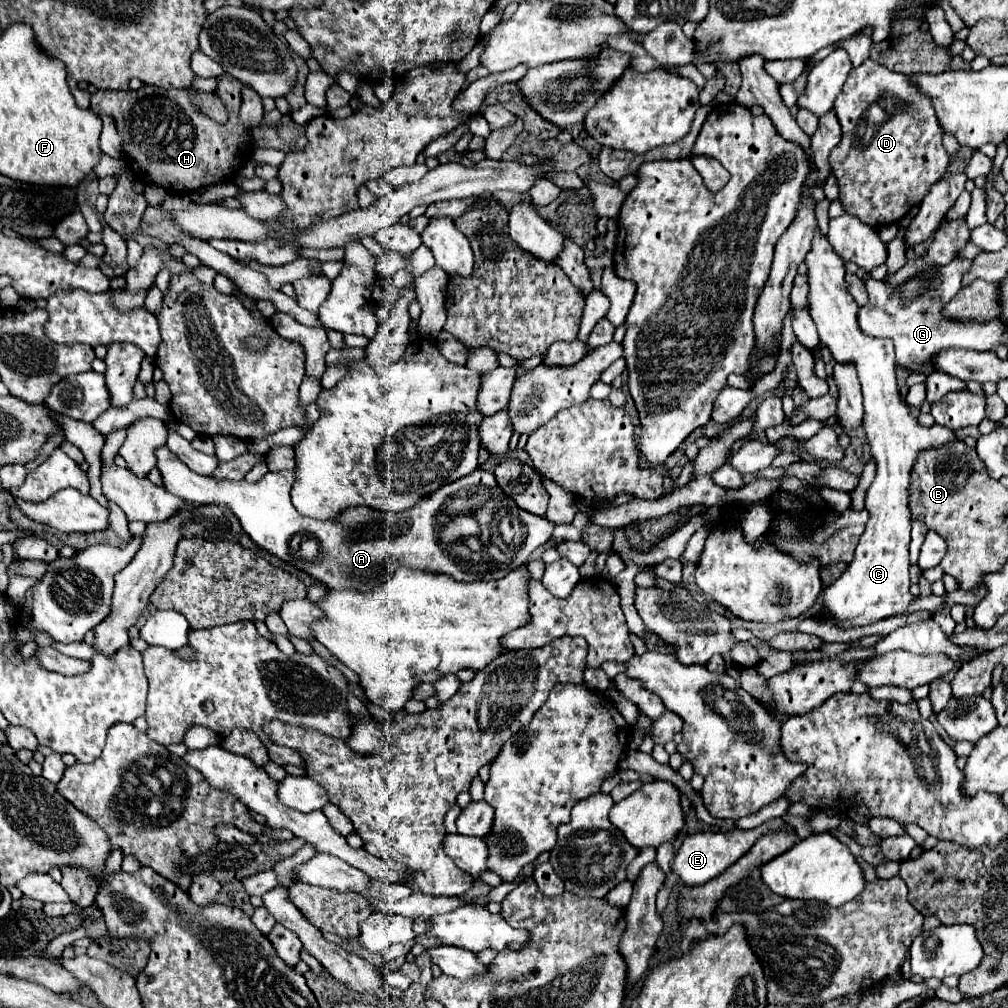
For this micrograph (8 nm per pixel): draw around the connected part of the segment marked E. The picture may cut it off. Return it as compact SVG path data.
M773 819L773 821L767 821L755 829L749 829L749 831L741 831L741 829L733 829L733 831L705 831L705 833L695 833L695 835L689 835L683 839L681 847L677 849L677 855L673 857L673 863L671 863L671 869L675 875L679 875L683 879L685 885L689 887L697 887L697 885L705 885L707 881L711 881L713 877L721 875L727 867L731 867L739 857L743 857L759 837L763 837L769 829L777 829L785 825L783 819Z

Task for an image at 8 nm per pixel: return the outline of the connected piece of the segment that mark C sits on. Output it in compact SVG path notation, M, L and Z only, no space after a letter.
M815 231L813 245L805 257L805 263L809 267L807 275L811 287L811 317L817 325L821 343L827 343L833 359L837 363L851 363L857 369L865 403L863 427L867 433L871 455L877 461L877 475L865 497L865 509L871 513L871 519L867 521L867 529L855 549L853 563L833 585L823 591L823 615L833 619L833 625L839 629L865 627L889 615L903 613L915 599L909 593L911 513L907 485L919 451L955 441L955 435L951 429L945 429L941 425L933 425L931 429L921 427L913 417L909 405L903 403L895 375L897 365L893 341L873 339L861 333L857 325L859 305L847 291L843 279L843 261L841 257L837 257L829 241L819 231Z

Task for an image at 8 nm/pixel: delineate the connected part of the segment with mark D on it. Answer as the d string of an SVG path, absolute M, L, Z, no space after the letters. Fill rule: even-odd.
M869 59L849 71L843 91L835 99L833 111L841 123L843 137L841 143L831 149L829 167L831 175L837 177L839 201L843 203L843 209L849 215L855 215L857 219L865 221L873 229L897 223L909 213L913 205L919 205L923 201L931 185L943 177L949 165L949 155L941 143L943 129L937 121L937 115L933 113L933 103L929 101L929 97L923 97L923 93L919 93L907 77L903 77L901 73L893 73ZM871 105L879 105L883 109L885 117L881 121L865 121L865 115Z

